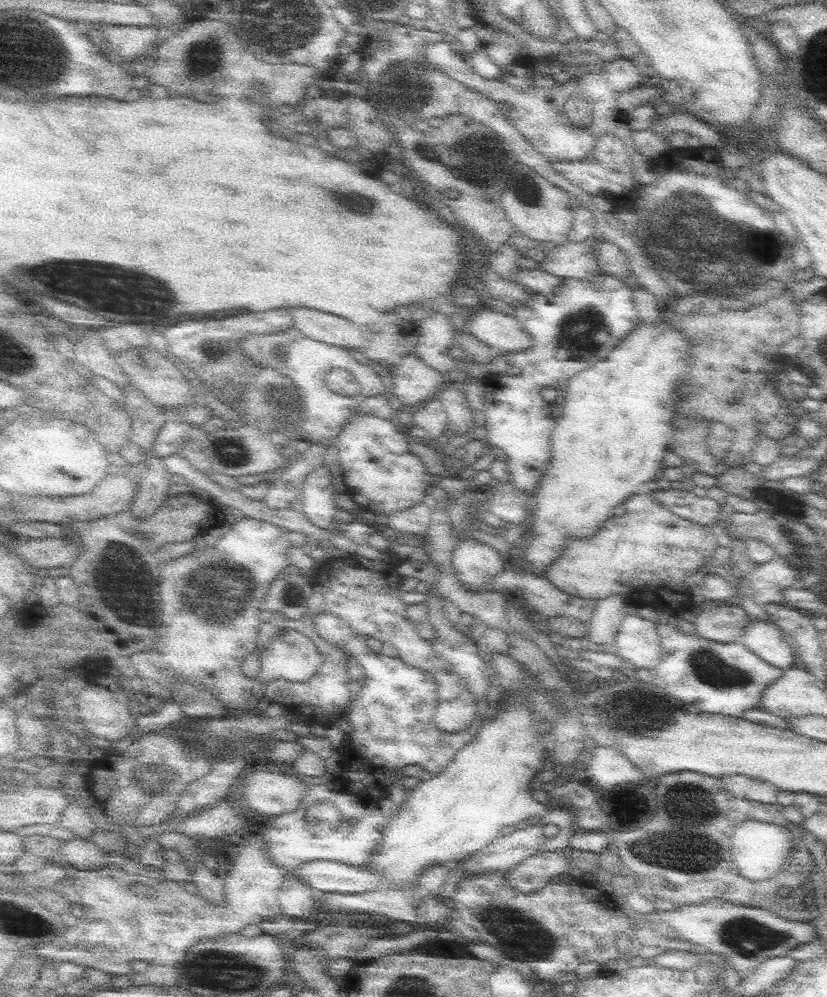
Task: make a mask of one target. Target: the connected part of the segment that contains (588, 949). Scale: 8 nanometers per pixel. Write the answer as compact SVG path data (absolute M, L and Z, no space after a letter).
M495 870L483 874L469 874L461 878L452 898L451 907L464 922L474 927L480 934L480 942L488 942L502 950L508 956L528 962L532 974L540 980L556 980L568 972L576 972L576 968L584 962L597 962L603 965L610 960L638 956L642 949L640 939L635 935L630 911L610 895L607 888L592 881L580 880L573 872L555 876L552 882L532 894L522 894L514 890L507 882L507 872L511 870Z

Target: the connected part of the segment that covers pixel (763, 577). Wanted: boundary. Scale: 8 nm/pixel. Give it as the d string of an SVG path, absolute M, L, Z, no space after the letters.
M778 556L736 580L742 582L741 588L735 586L737 602L748 612L752 621L770 620L764 607L771 603L786 604L786 590L800 584L796 568L786 558Z

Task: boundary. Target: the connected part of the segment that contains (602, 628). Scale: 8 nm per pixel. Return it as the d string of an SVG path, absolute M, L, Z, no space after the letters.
M624 595L610 596L597 602L596 611L589 626L590 644L615 644L621 622L628 615Z

